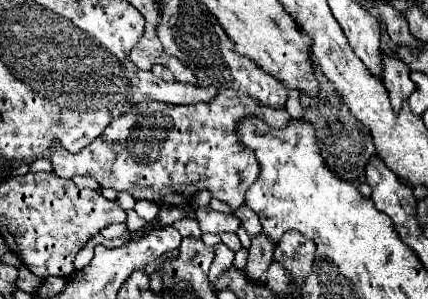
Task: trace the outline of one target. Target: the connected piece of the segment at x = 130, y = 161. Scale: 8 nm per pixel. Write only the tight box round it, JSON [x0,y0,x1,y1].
[51,88,289,210]

